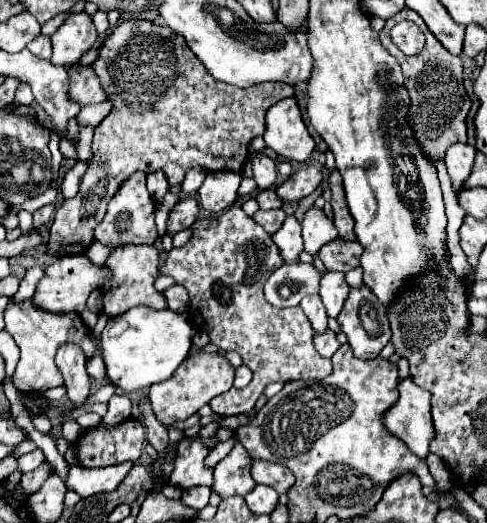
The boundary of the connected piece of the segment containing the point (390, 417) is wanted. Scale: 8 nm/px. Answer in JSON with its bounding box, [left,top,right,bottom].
[382,378,434,458]

